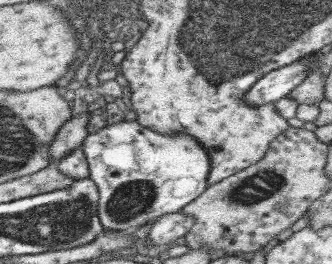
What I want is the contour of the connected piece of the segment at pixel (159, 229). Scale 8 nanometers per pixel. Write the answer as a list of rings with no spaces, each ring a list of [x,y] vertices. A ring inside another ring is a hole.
[[[174,212],[162,215],[150,224],[148,238],[154,245],[168,244],[175,242],[179,237],[184,237],[192,229],[196,219],[192,215],[186,215],[184,212]]]

